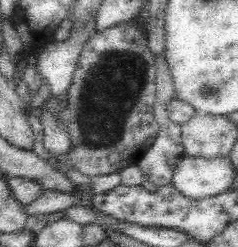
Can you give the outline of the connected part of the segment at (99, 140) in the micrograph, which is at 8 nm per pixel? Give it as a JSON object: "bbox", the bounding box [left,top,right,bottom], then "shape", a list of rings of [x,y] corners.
{"bbox":[56,21,158,175],"shape":[[[136,21],[123,22],[122,26],[114,25],[92,33],[82,47],[67,95],[68,131],[74,150],[62,155],[56,170],[62,166],[76,166],[84,175],[106,175],[138,164],[158,136],[158,122],[153,112],[156,93],[156,60],[148,50],[146,32]]]}

